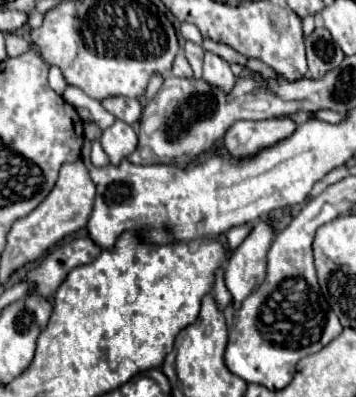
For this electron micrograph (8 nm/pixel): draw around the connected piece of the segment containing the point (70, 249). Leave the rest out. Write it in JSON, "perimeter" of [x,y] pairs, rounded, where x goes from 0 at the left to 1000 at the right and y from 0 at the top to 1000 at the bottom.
{"perimeter":[[[256,597],[199,602],[194,612],[177,612],[171,622],[138,632],[115,652],[115,668],[76,688],[70,708],[98,718],[104,743],[143,753],[199,678],[211,678],[216,668],[256,662],[272,642],[278,617],[267,617]]]}

